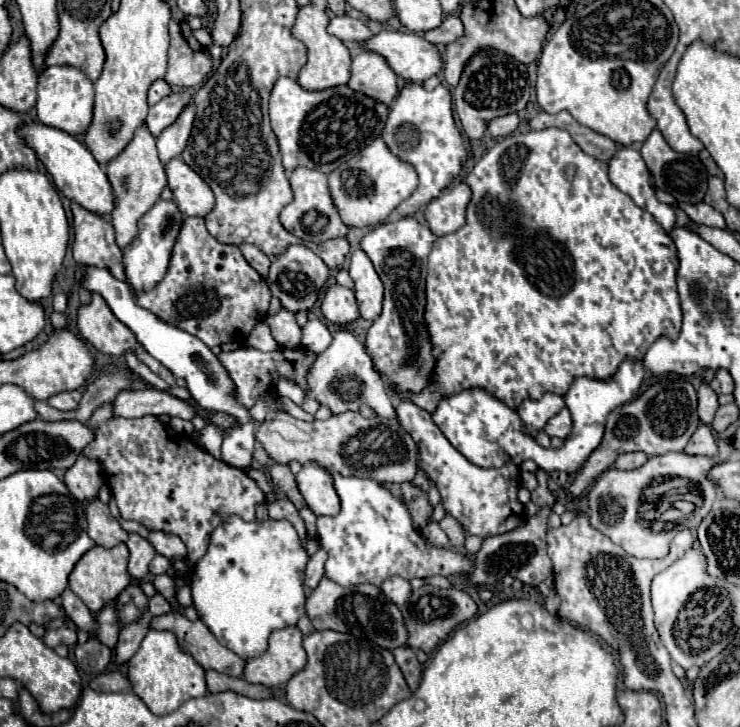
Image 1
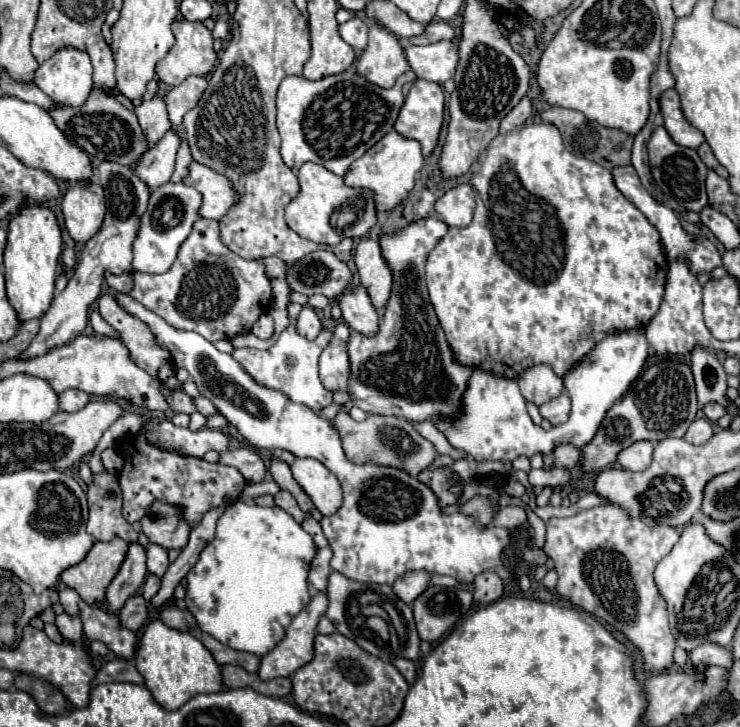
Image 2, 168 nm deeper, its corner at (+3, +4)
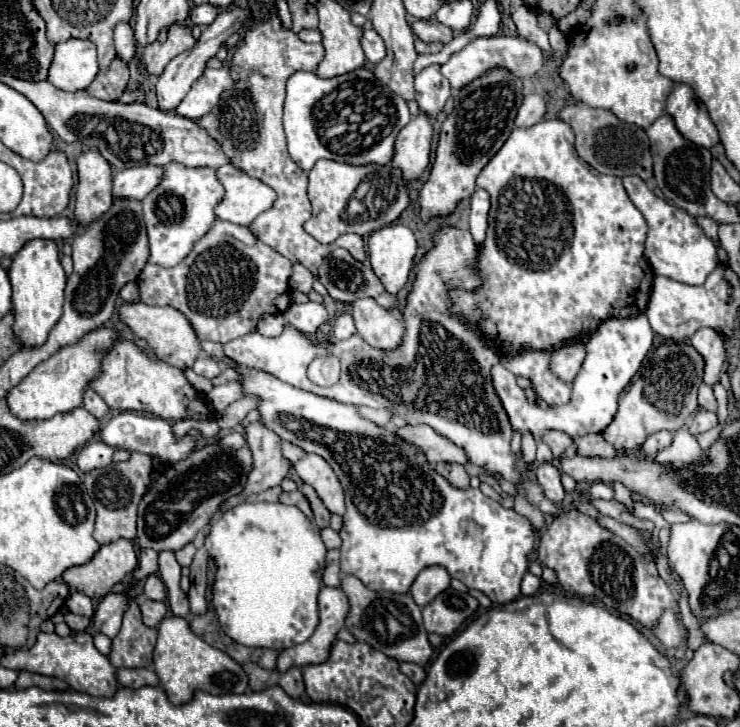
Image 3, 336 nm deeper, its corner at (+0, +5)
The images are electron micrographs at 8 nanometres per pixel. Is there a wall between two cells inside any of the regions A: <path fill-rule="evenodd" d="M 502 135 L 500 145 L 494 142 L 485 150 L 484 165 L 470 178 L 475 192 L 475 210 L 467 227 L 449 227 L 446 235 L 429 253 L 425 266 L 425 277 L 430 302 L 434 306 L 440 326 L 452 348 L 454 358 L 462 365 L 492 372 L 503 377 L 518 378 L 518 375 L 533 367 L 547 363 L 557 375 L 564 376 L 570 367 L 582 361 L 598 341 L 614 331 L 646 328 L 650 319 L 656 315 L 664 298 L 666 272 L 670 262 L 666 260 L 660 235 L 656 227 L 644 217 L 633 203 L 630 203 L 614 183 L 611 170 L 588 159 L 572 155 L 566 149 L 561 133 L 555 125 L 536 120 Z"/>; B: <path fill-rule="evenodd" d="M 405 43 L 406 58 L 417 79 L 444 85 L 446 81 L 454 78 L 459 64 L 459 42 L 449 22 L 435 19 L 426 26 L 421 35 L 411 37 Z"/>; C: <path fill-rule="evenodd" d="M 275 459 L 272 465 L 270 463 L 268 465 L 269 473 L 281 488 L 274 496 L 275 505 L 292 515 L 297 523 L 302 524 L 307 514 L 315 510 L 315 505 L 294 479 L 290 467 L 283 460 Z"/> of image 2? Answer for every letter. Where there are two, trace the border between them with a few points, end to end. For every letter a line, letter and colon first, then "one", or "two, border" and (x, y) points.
A: one
B: two, border (456, 39), (438, 40), (421, 45), (416, 43), (406, 44)
C: two, border (281, 490), (285, 489), (306, 514)

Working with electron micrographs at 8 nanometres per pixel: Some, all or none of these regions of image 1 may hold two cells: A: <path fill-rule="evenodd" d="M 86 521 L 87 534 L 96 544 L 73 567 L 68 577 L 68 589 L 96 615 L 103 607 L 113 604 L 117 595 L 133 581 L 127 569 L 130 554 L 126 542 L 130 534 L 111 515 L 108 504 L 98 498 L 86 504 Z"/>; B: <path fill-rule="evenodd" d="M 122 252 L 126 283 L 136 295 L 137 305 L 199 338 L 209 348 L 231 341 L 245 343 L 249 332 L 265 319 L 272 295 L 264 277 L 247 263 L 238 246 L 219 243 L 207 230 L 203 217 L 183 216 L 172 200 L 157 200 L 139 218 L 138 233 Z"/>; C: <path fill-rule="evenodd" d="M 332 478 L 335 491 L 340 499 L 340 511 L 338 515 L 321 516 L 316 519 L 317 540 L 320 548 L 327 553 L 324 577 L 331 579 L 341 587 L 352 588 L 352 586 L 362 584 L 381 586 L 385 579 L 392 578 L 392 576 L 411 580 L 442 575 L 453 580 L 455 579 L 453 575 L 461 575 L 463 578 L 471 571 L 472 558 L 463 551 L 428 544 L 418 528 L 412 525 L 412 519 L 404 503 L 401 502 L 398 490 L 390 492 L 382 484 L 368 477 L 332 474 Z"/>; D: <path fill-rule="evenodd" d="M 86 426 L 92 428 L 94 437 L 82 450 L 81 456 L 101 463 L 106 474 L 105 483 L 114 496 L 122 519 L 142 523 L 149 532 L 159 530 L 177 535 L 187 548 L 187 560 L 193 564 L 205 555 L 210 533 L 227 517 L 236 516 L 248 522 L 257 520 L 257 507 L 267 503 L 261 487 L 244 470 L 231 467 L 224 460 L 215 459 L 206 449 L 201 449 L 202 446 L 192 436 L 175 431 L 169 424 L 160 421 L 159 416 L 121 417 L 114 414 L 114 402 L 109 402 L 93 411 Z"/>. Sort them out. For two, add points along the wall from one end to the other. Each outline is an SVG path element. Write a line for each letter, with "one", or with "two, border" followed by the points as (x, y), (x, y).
A: two, border (125, 543), (119, 542), (110, 548), (96, 544)
B: two, border (184, 216), (176, 234), (164, 275), (150, 289), (142, 291), (136, 296)
C: one
D: one

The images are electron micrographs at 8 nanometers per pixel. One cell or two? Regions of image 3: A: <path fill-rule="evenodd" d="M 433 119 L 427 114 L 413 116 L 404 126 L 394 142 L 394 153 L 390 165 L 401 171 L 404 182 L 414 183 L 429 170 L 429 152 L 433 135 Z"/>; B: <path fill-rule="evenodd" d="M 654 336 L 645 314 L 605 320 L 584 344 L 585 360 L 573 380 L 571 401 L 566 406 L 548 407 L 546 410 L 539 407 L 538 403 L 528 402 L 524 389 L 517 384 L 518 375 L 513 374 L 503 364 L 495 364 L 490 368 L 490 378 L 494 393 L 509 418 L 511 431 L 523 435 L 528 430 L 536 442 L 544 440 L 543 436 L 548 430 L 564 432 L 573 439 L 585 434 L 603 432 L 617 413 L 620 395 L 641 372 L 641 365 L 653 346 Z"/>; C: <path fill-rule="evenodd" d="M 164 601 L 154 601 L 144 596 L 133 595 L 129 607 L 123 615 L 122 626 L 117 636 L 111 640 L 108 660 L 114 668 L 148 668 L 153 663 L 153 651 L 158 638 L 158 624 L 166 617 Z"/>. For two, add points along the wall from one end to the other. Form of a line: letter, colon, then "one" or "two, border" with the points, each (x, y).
A: one
B: one
C: two, border (139, 597), (137, 605), (141, 620), (146, 625), (156, 628)

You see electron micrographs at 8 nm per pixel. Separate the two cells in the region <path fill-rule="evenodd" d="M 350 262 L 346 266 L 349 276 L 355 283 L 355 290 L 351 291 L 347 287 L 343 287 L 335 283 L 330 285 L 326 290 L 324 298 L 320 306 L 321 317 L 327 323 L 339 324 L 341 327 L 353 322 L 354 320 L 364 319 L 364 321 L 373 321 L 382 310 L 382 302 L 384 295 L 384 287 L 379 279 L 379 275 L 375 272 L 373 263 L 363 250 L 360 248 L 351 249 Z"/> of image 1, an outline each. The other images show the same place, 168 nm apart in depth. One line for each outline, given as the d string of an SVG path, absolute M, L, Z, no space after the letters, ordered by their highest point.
M360 248L351 249L350 262L346 266L355 283L355 300L359 306L360 319L373 321L382 310L384 287L375 272L373 263Z
M337 283L326 290L320 312L325 322L339 324L341 327L360 319L354 291Z

